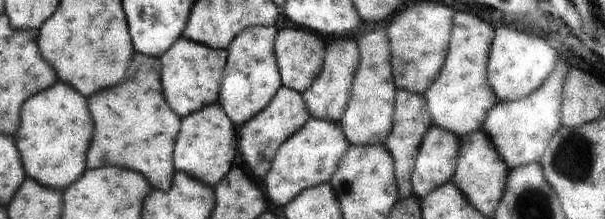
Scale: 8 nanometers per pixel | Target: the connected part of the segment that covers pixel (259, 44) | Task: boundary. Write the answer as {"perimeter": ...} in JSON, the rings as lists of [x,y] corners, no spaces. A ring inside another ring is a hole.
{"perimeter":[[[274,25],[268,27],[252,26],[245,28],[236,36],[229,51],[228,68],[225,70],[220,88],[220,105],[233,124],[244,125],[250,118],[259,114],[279,88],[284,86],[284,79],[279,74],[275,40],[281,28]]]}

